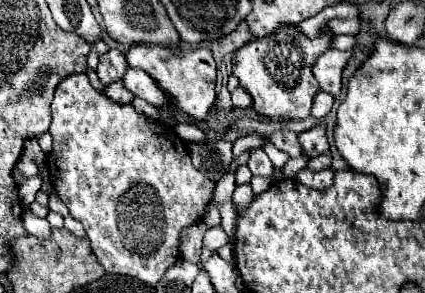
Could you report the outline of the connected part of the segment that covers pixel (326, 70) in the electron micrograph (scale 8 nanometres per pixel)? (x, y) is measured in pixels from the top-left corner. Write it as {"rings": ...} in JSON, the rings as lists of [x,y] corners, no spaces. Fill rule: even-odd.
{"rings":[[[327,50],[317,58],[311,72],[315,80],[319,82],[319,88],[331,96],[339,96],[341,92],[341,72],[351,58],[351,52],[339,52],[339,50]]]}

